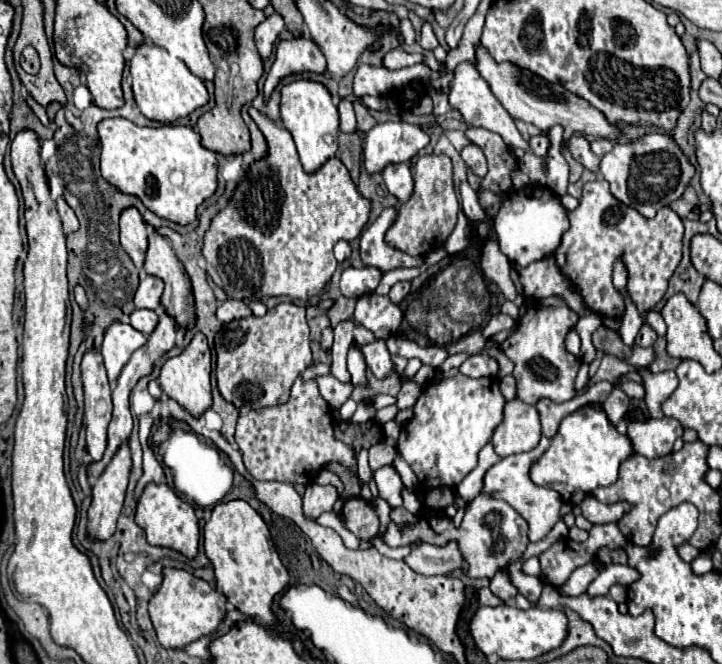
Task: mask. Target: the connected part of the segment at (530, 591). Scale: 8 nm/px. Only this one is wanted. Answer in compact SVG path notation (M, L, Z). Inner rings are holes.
M512 563L512 567L508 567L508 573L510 573L510 579L512 583L518 587L518 591L534 605L538 605L538 599L540 599L540 593L542 593L542 581L538 577L530 577L530 575L524 575L520 571L520 563Z

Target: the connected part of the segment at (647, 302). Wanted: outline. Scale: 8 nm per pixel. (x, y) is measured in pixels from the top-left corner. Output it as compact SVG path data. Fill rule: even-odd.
M606 179L586 183L578 209L568 213L570 229L564 233L560 247L554 251L554 259L580 289L586 303L602 315L622 317L624 301L612 285L612 261L624 257L628 269L628 293L636 303L638 311L652 309L668 287L668 275L676 269L682 255L682 233L684 225L680 217L670 209L662 207L654 219L644 219L636 209L620 203L612 193Z

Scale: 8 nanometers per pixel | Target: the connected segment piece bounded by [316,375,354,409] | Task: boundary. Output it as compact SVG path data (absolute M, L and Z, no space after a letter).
M320 375L316 379L320 383L320 391L322 391L322 397L328 401L328 405L332 409L338 409L352 393L352 383L340 383L334 375Z

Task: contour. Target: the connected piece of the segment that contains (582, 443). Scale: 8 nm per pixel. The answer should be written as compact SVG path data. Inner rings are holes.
M584 405L572 415L564 417L558 433L552 437L546 453L532 463L530 479L536 485L554 489L568 505L578 505L596 487L612 485L618 477L620 463L632 455L632 443L626 435L620 435L606 419L604 409L598 405Z

